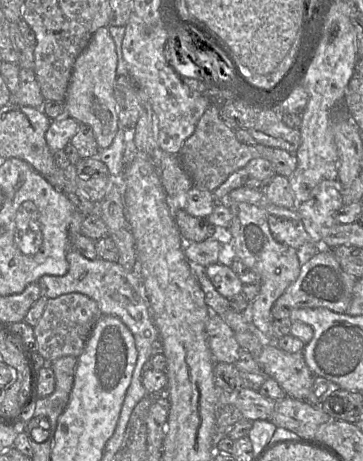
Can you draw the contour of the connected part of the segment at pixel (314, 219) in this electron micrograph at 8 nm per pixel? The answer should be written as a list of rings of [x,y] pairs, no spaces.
[[[338,179],[322,181],[307,201],[296,205],[310,243],[321,244],[322,229],[336,224],[334,216],[343,205]]]

